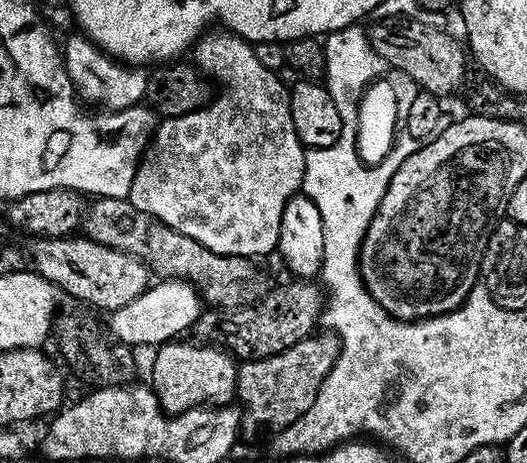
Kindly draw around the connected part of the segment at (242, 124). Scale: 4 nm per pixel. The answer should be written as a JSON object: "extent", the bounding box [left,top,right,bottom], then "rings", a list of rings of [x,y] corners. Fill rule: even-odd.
{"extent":[130,34,308,258],"rings":[[[208,34],[199,41],[194,49],[194,63],[200,72],[206,74],[216,85],[223,87],[223,93],[216,95],[206,108],[202,108],[200,112],[194,112],[188,116],[182,116],[176,120],[163,120],[158,125],[155,138],[151,142],[150,148],[147,150],[143,163],[140,164],[135,181],[133,182],[133,190],[130,194],[130,201],[133,206],[137,206],[137,210],[145,210],[145,214],[149,214],[158,223],[169,226],[173,230],[177,230],[181,234],[185,234],[189,238],[193,238],[193,242],[201,242],[201,246],[205,246],[209,250],[213,250],[213,254],[218,256],[245,256],[248,258],[260,258],[259,256],[267,256],[270,252],[274,253],[279,247],[279,239],[281,238],[281,222],[285,218],[285,206],[289,206],[289,202],[295,196],[300,195],[303,188],[303,180],[306,178],[306,156],[308,149],[303,147],[301,138],[297,134],[297,126],[293,126],[293,110],[291,109],[291,94],[288,85],[283,85],[283,76],[280,73],[268,70],[261,62],[261,58],[257,58],[255,53],[256,45],[250,44],[247,40],[242,40],[240,36],[234,34],[222,34],[223,36],[214,36]]]}

